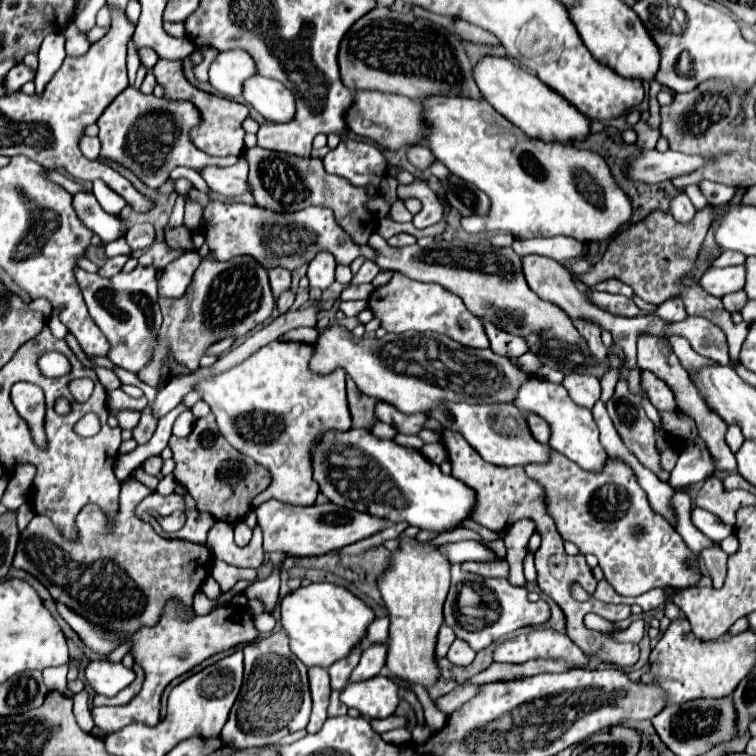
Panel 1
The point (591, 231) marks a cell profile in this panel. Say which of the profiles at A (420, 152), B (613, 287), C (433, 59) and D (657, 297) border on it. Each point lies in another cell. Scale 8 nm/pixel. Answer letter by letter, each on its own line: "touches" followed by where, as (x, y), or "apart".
A: touches (432, 151)
B: apart
C: touches (453, 96)
D: touches (617, 233)

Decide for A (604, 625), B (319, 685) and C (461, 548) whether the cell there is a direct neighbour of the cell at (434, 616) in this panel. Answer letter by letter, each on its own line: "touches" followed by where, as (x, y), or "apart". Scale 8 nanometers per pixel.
A: apart
B: apart
C: touches (444, 556)

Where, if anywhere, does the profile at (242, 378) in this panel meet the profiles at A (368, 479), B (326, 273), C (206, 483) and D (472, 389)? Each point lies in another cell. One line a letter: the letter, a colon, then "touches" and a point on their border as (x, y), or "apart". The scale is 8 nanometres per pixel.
A: touches (313, 454)
B: apart
C: touches (244, 455)
D: touches (322, 373)

